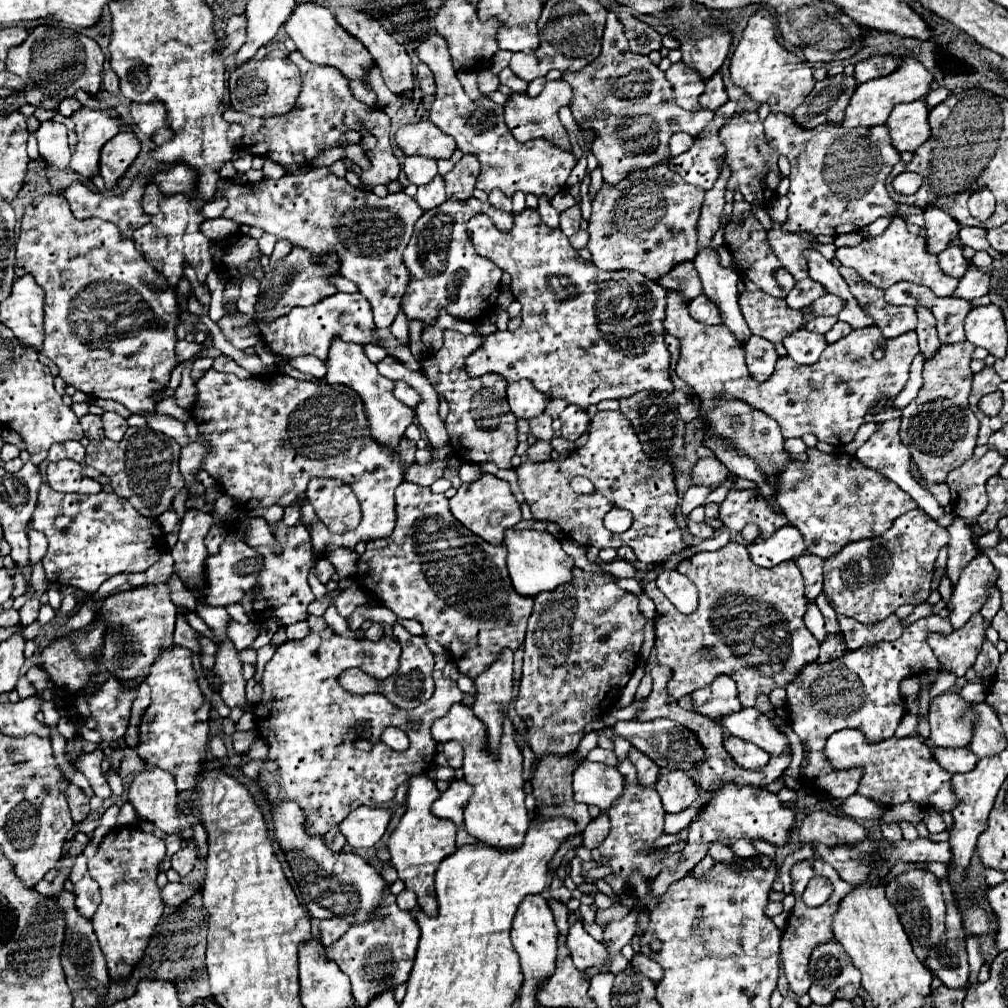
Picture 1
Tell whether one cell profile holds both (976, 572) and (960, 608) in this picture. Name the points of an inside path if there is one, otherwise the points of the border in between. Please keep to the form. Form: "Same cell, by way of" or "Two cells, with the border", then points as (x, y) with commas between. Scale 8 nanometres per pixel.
Same cell, by way of (965, 590)

